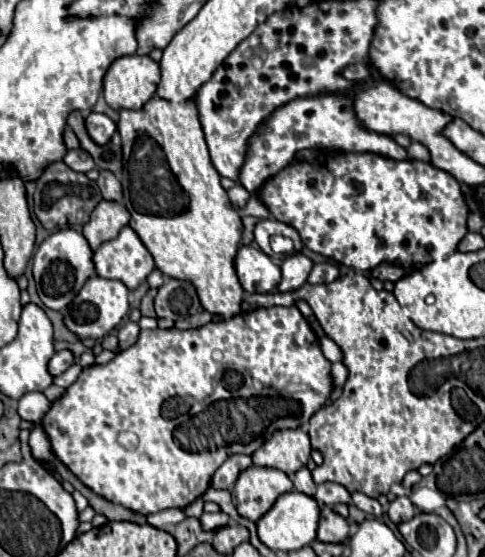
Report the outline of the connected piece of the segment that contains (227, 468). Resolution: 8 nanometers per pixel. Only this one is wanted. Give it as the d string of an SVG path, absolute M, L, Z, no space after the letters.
M231 454L213 474L211 478L211 486L213 488L227 488L233 490L233 484L239 476L241 470L245 470L247 466L251 466L251 456L247 454Z

